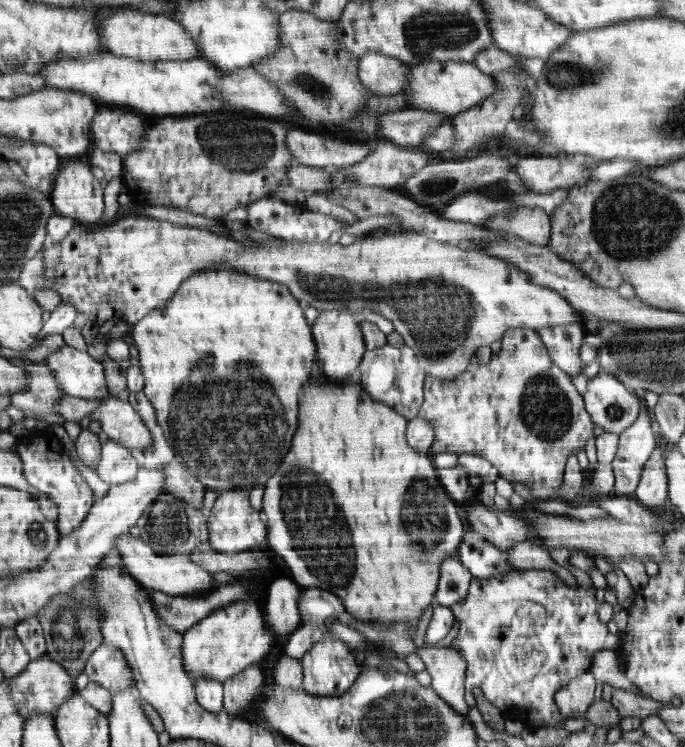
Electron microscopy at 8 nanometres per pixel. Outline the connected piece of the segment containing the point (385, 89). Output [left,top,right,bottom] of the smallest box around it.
[359,52,408,97]

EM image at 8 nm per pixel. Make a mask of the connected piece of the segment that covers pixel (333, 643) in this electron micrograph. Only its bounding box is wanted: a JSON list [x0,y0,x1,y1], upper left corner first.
[300,633,362,696]

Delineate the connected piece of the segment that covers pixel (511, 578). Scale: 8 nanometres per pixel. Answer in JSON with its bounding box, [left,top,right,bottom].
[450,568,621,729]

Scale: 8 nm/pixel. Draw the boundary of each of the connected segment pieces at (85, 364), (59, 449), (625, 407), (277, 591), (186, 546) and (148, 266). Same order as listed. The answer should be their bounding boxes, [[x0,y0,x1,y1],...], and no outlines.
[[42,345,111,400],[11,434,94,536],[583,371,640,434],[264,576,302,637],[138,492,209,555],[42,214,584,380]]

